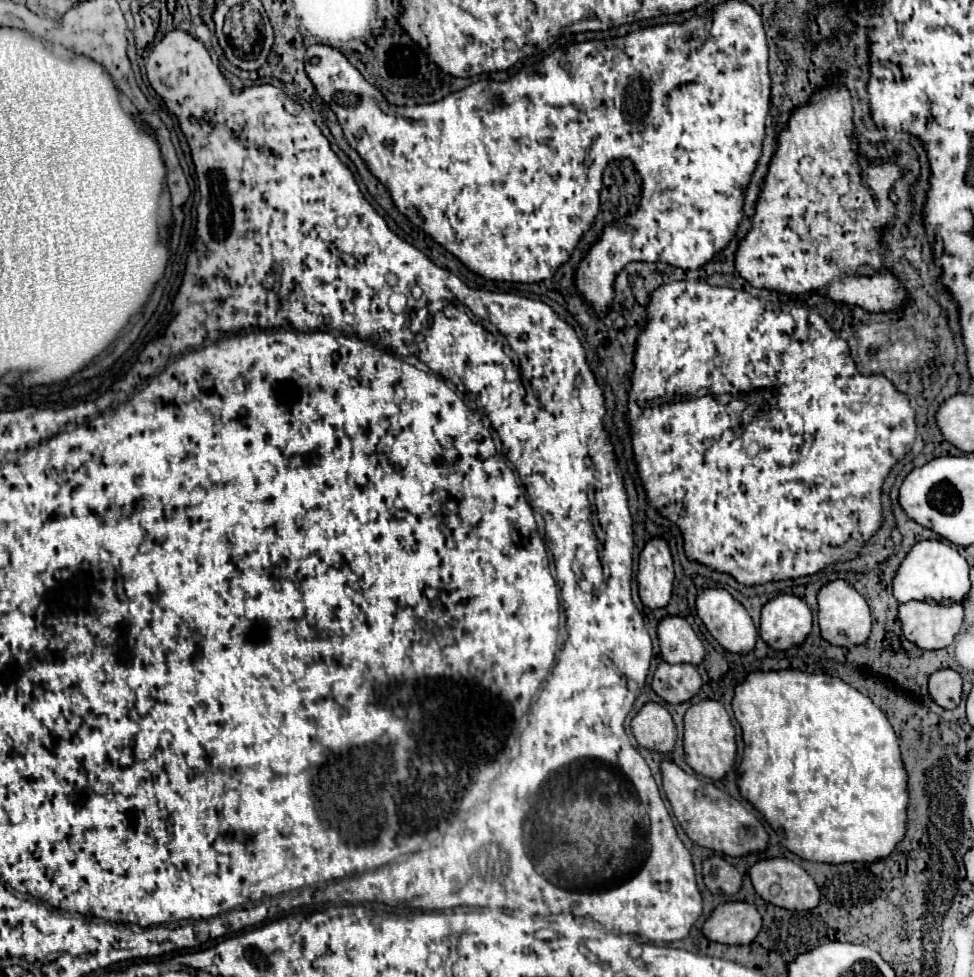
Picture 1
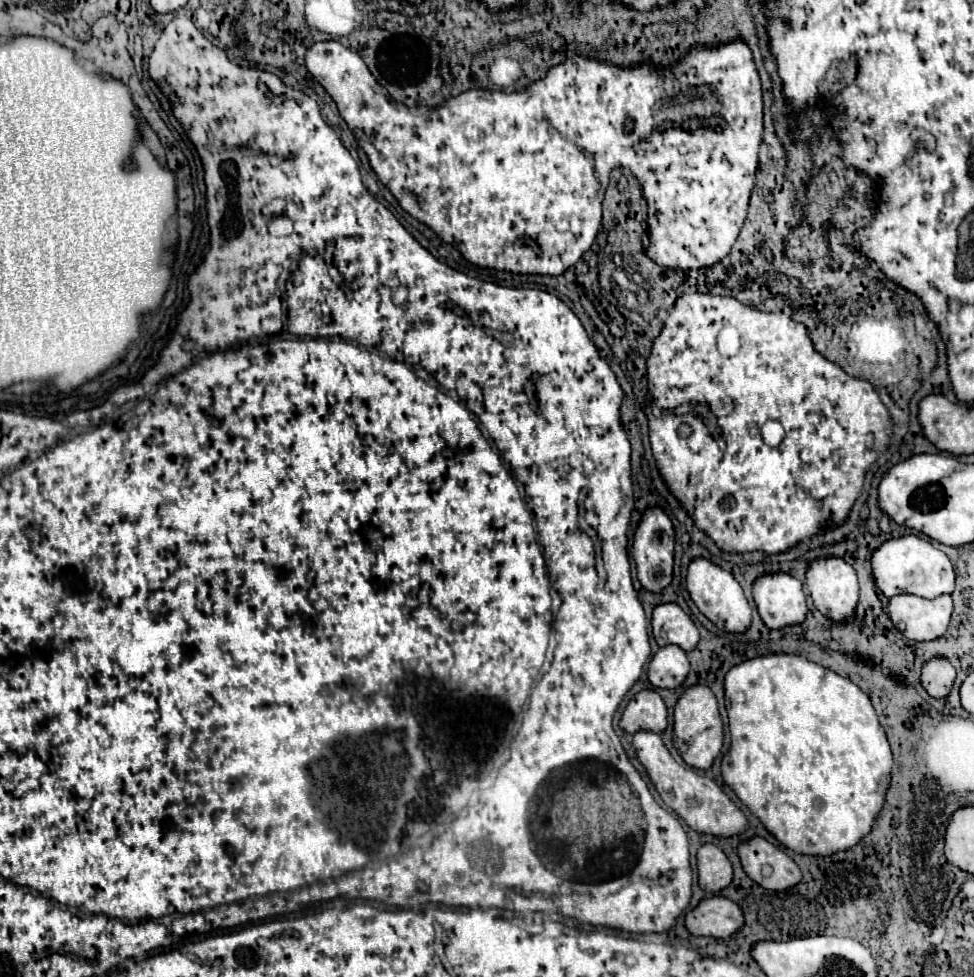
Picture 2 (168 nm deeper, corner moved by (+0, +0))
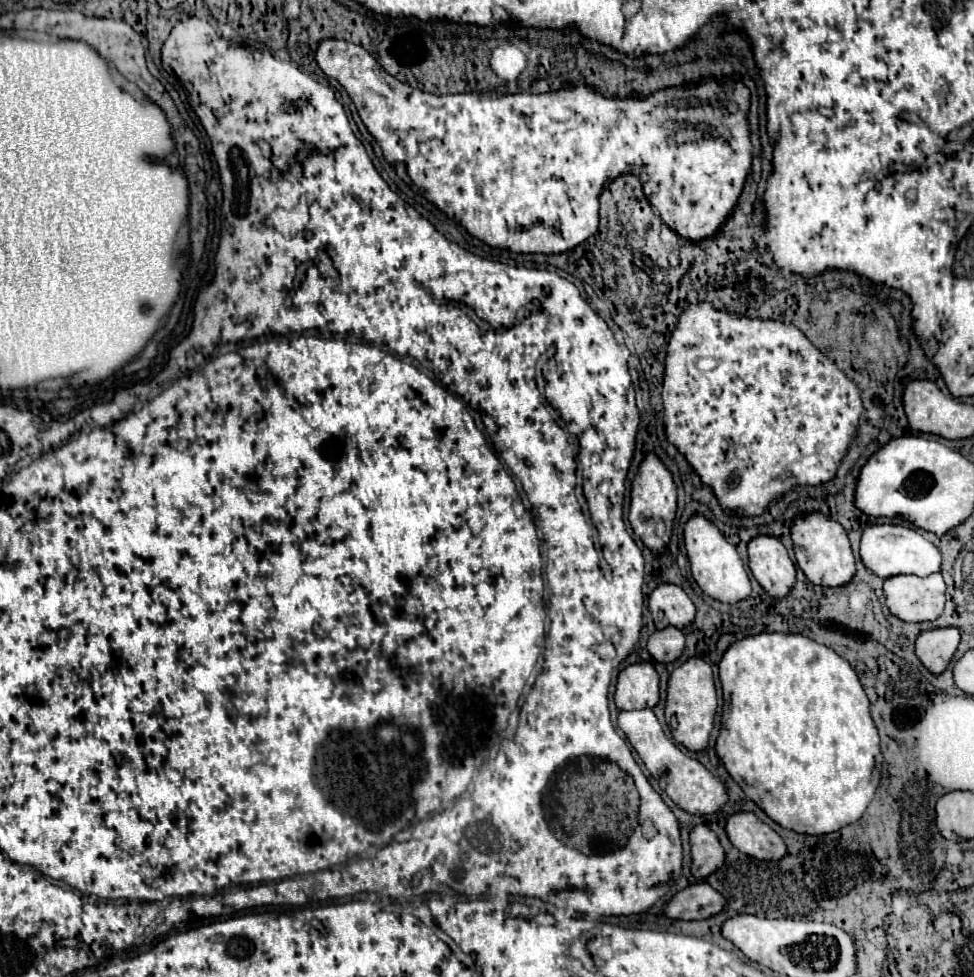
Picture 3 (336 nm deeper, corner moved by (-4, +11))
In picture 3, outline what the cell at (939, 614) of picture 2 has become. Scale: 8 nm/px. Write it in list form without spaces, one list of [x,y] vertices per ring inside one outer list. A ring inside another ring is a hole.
[[[931,573],[929,577],[917,577],[917,575],[895,575],[887,577],[883,583],[883,595],[889,611],[899,617],[901,621],[935,621],[943,607],[945,607],[945,581],[941,573]]]

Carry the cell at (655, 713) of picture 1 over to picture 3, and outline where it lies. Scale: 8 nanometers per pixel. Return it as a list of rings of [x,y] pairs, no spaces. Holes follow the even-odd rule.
[[[641,661],[619,671],[615,705],[617,709],[645,709],[655,707],[659,701],[659,675],[653,663]]]

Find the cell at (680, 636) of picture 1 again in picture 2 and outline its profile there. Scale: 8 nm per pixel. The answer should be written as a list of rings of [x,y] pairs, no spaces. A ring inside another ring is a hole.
[[[659,604],[653,610],[653,636],[655,642],[663,646],[679,646],[685,652],[691,652],[699,644],[699,630],[693,620],[677,604]]]

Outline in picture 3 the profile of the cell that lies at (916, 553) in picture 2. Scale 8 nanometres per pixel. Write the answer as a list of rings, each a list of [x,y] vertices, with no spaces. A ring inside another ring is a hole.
[[[871,525],[861,535],[861,561],[863,565],[881,579],[893,575],[919,575],[927,577],[941,569],[939,549],[927,541],[921,533],[901,525]]]

